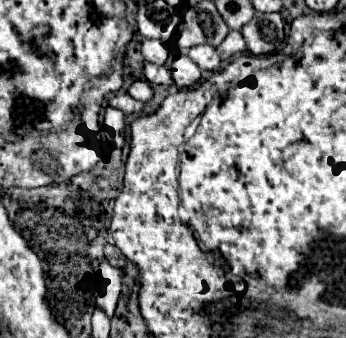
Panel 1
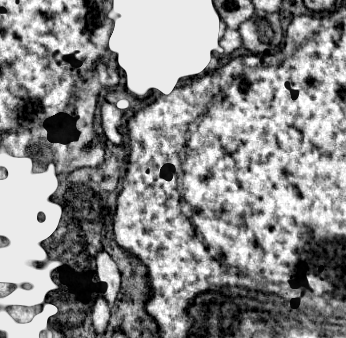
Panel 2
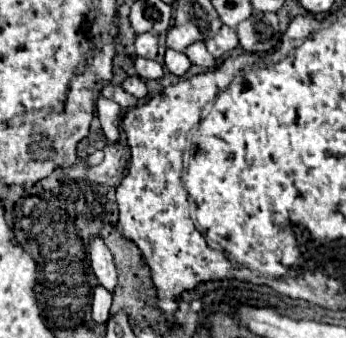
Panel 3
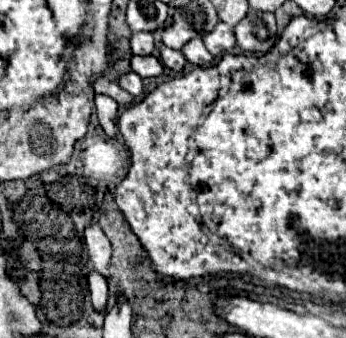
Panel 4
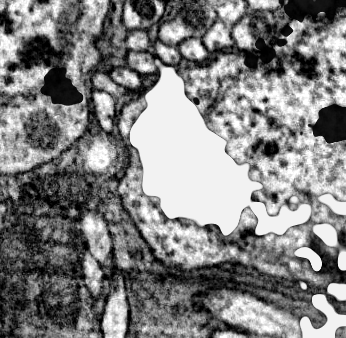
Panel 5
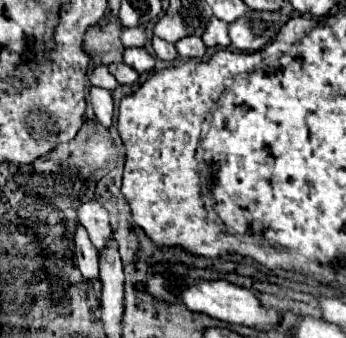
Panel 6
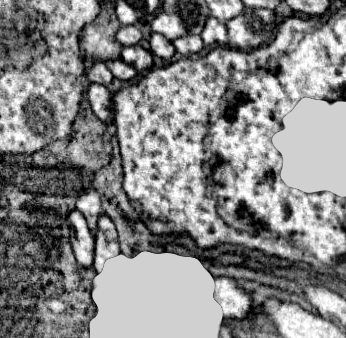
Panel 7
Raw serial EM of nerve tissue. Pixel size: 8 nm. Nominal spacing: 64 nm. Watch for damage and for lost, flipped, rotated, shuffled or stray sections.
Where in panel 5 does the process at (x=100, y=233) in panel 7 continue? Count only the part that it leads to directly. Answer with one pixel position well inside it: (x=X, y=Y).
(x=116, y=318)

